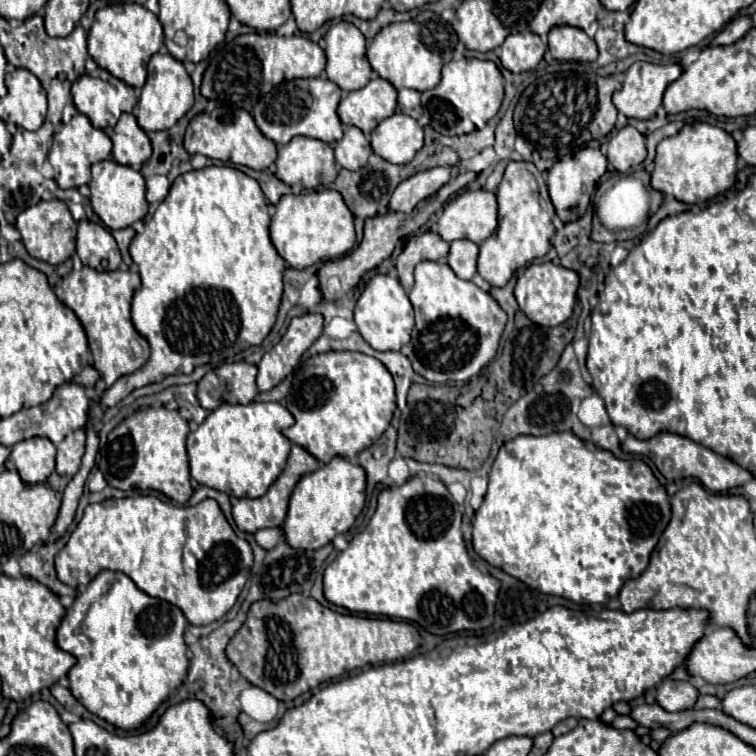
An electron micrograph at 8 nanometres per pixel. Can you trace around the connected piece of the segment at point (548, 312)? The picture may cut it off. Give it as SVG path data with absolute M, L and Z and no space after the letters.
M541 263L541 265L529 265L520 275L517 276L515 285L515 299L521 311L533 323L543 327L557 327L571 317L579 287L579 275L575 271L553 263Z

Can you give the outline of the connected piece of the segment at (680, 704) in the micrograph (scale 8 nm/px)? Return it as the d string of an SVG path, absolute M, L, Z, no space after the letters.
M663 679L657 687L657 703L671 713L693 709L697 703L697 689L689 681Z

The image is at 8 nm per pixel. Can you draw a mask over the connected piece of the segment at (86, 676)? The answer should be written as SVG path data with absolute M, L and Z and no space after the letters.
M101 571L65 611L65 617L57 629L57 647L77 659L67 675L73 697L85 705L87 711L123 731L135 731L143 727L169 697L169 693L187 677L189 659L187 645L183 641L185 627L187 619L179 607L149 597L125 573Z

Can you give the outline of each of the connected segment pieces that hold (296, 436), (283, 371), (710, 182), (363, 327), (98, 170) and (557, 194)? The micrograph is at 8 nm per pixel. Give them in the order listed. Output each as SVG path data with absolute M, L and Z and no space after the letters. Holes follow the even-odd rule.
M327 351L309 357L303 363L303 369L295 373L293 393L287 397L287 409L295 417L295 423L285 431L285 437L309 451L317 461L329 463L333 457L353 461L363 449L373 445L389 427L393 411L395 411L395 385L387 367L365 355L355 351Z
M305 313L295 317L279 341L271 351L267 351L259 363L257 387L259 391L269 391L279 385L299 363L301 355L323 335L323 315L321 313Z
M709 123L685 125L675 137L667 137L657 145L651 187L663 195L673 195L683 203L701 203L735 183L737 145L729 133Z
M373 275L365 285L357 305L355 305L355 323L363 339L375 351L399 351L411 339L413 331L413 305L401 287L399 279L393 275Z
M105 159L101 163L95 163L91 167L91 173L93 173L93 179L89 183L89 189L91 189L89 201L91 201L93 211L105 223L105 227L109 227L113 231L125 229L147 215L149 203L145 199L145 179L139 171L125 167L125 165L119 165L113 159ZM143 201L145 201L145 209L143 209Z
M585 147L581 149L579 153L575 153L571 159L565 159L565 161L557 161L549 173L547 173L547 189L549 189L549 197L555 205L555 211L557 215L561 217L563 223L569 223L569 221L575 221L579 219L585 209L589 207L591 203L591 195L595 191L595 185L599 181L599 177L607 171L607 159L605 155L599 151L599 149L591 149L591 147Z

